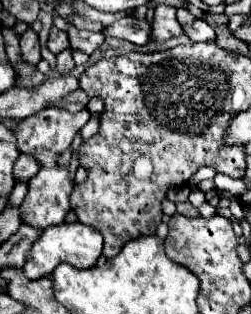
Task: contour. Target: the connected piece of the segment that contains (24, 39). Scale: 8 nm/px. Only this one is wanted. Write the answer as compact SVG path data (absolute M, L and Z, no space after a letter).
M27 28L27 32L21 36L21 54L29 64L37 64L41 60L39 34L33 28Z

